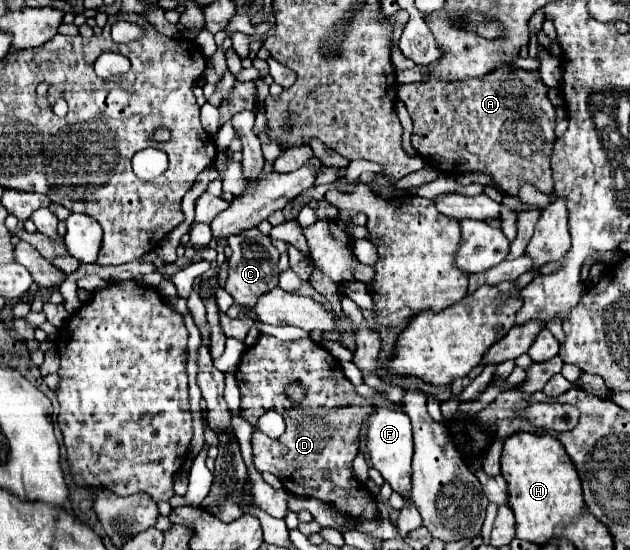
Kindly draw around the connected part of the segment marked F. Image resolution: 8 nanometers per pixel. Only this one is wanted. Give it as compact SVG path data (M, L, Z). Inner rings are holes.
M375 407L371 415L365 419L367 423L367 449L373 467L383 475L383 479L391 485L395 493L401 497L411 495L411 457L413 457L413 437L411 437L411 421L403 411L395 411L389 407Z

